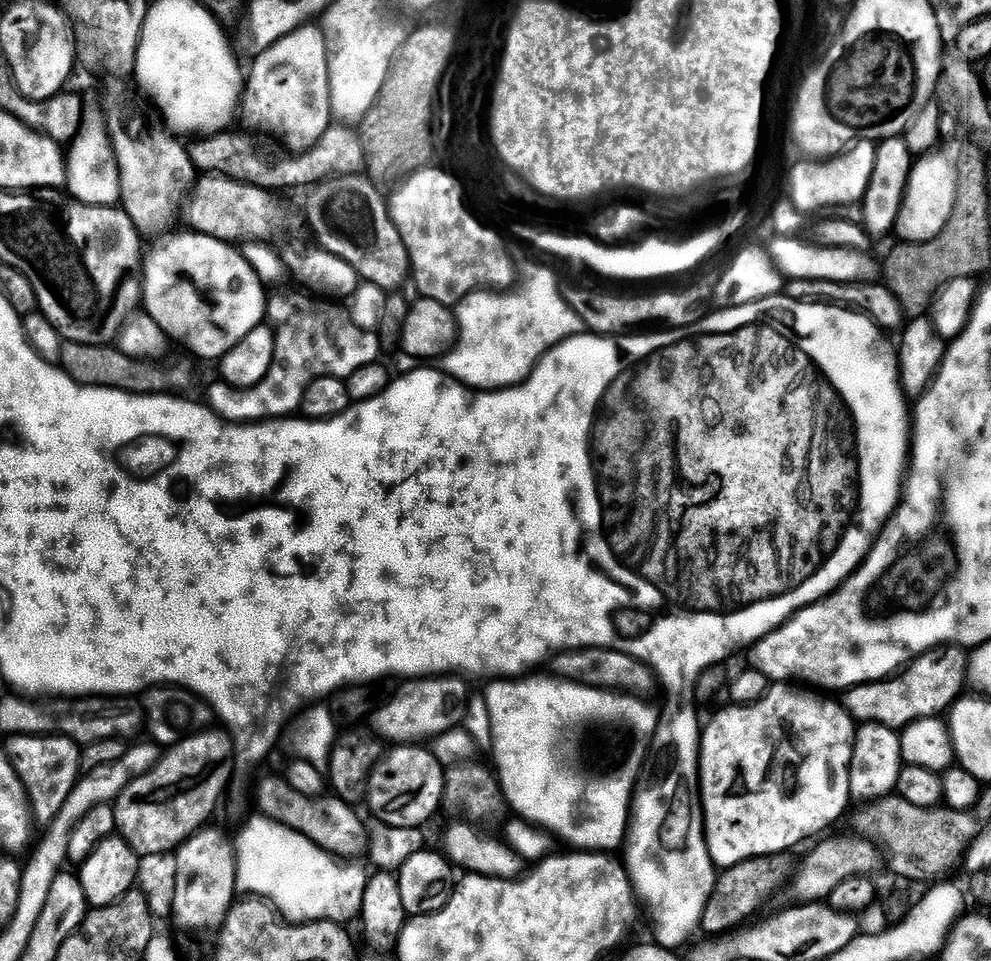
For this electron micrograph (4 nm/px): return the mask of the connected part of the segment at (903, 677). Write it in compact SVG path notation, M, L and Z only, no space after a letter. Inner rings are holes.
M947 645L941 652L923 653L913 659L900 675L891 677L885 684L849 689L846 694L849 715L859 723L878 723L897 730L916 720L937 717L942 714L940 712L945 713L963 693L961 690L968 680L969 663L969 653L961 645Z

